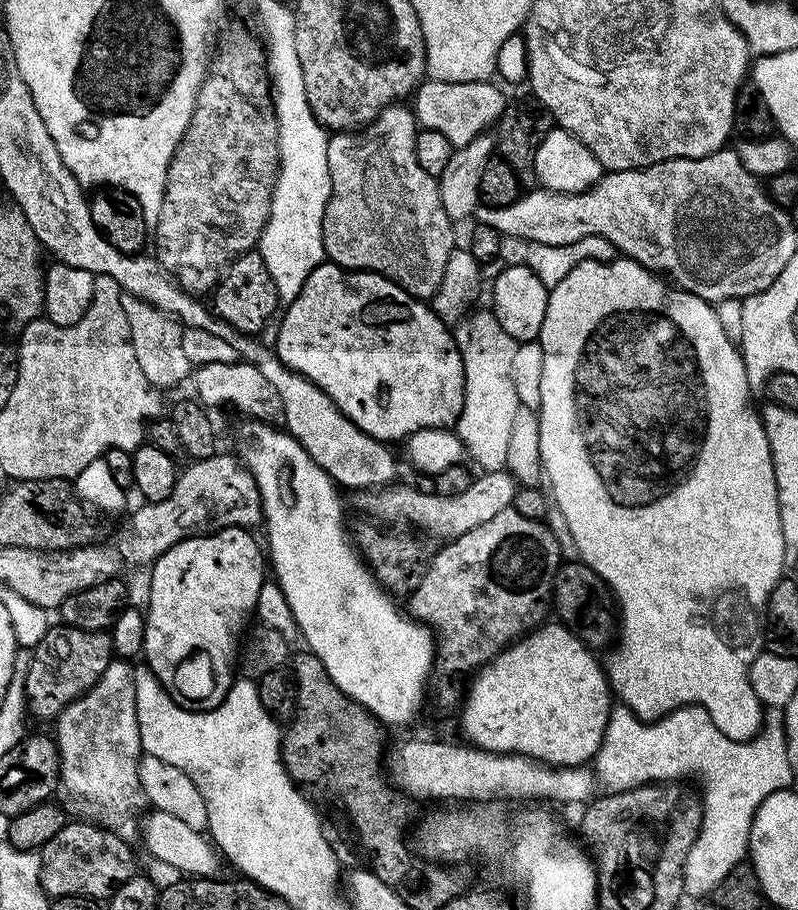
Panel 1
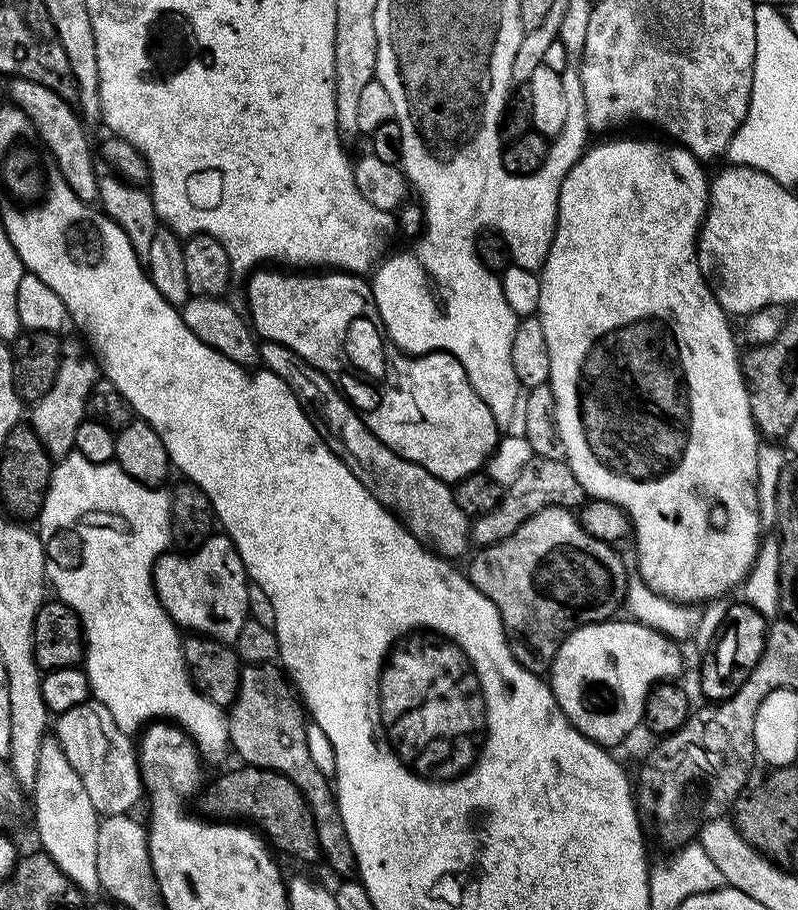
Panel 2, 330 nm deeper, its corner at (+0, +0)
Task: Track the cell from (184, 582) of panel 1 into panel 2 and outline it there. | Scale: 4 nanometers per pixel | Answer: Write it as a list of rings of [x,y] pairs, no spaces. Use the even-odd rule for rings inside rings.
[[[213,534],[205,544],[195,545],[187,554],[180,554],[184,556],[172,555],[159,556],[152,568],[152,585],[166,614],[181,630],[235,645],[242,626],[250,618],[250,581],[232,539],[226,534]]]

